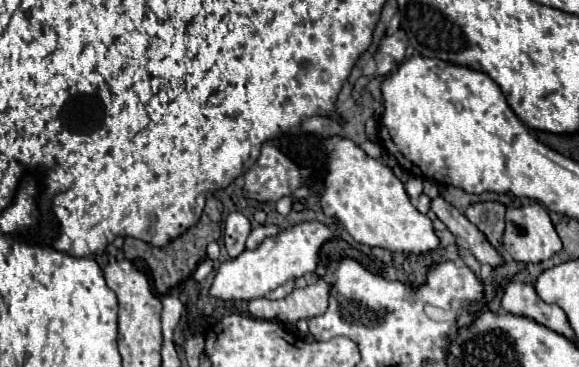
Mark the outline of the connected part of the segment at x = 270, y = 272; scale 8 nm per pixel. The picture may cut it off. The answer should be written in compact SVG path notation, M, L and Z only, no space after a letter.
M300 222L288 230L278 232L274 238L264 240L256 250L244 250L238 258L220 264L210 294L220 300L254 300L254 298L284 298L292 292L296 278L312 274L318 266L320 248L332 240L336 224Z

